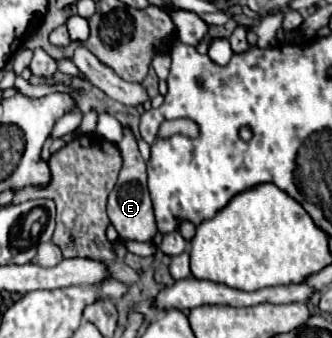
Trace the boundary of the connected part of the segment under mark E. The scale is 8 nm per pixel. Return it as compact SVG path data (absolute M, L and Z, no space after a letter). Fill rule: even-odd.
M123 127L123 139L117 143L121 157L123 157L123 167L119 173L119 181L115 189L109 195L107 203L107 213L111 219L111 225L119 231L123 239L133 239L133 241L151 241L157 235L157 223L155 223L155 213L153 213L153 203L149 197L147 189L147 169L145 169L145 159L139 153L137 139L131 131L131 127Z

